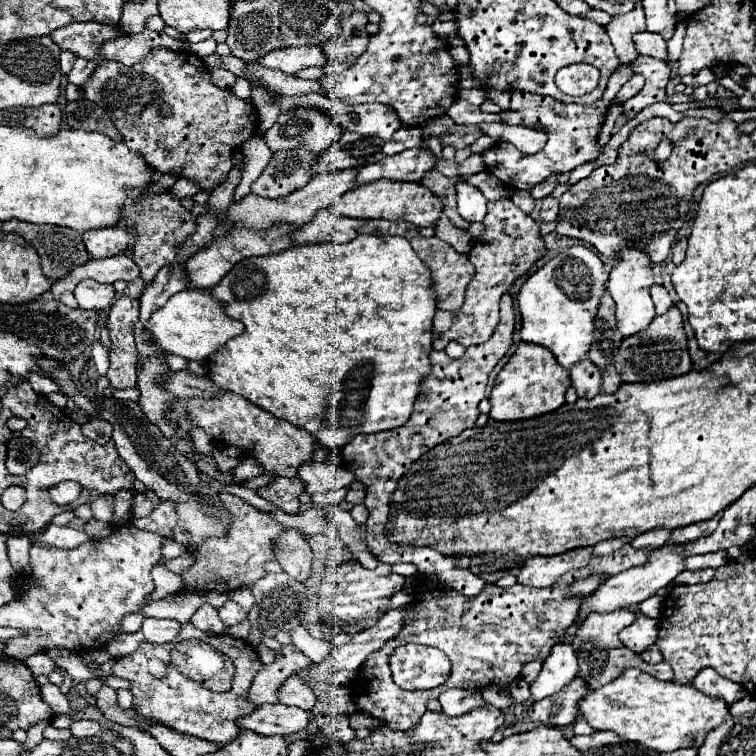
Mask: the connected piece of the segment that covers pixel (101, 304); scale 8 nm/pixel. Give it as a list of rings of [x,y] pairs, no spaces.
[[[88,278],[76,286],[74,296],[76,296],[80,308],[104,310],[114,300],[114,288],[112,288],[112,284],[98,284],[98,282]]]

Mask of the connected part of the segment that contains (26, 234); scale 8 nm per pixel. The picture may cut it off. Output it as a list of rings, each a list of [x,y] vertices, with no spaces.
[[[6,220],[6,222],[2,222],[2,230],[20,234],[24,240],[28,240],[36,248],[36,252],[42,260],[44,276],[50,280],[58,280],[64,274],[68,274],[74,266],[82,266],[90,260],[90,254],[88,254],[86,246],[82,244],[82,234],[72,228],[54,226],[54,224],[30,224],[30,222],[22,222],[22,220]]]

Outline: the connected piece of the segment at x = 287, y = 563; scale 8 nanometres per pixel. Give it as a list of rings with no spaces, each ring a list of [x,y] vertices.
[[[286,530],[278,540],[278,562],[298,582],[306,582],[312,576],[312,550],[296,530]]]

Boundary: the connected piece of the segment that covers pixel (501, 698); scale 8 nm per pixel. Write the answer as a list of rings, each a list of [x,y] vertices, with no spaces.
[[[490,686],[490,688],[482,688],[480,692],[482,692],[482,696],[486,698],[486,702],[490,702],[492,706],[496,706],[496,708],[500,708],[500,710],[506,710],[506,708],[510,708],[510,706],[514,704],[514,700],[512,700],[510,696],[500,694],[498,688],[494,688],[494,686]]]

